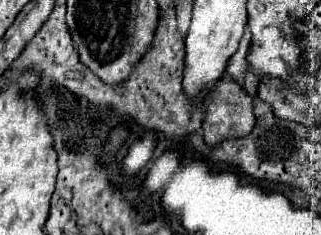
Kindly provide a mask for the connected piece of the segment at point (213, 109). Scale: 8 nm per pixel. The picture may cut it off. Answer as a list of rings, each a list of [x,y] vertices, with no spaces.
[[[226,78],[216,84],[208,96],[206,116],[202,122],[204,140],[210,148],[230,138],[244,138],[254,126],[252,98]]]

